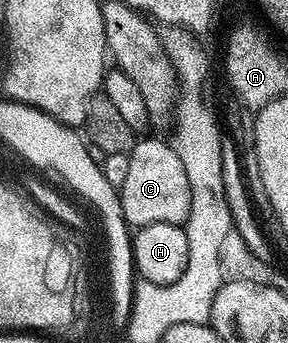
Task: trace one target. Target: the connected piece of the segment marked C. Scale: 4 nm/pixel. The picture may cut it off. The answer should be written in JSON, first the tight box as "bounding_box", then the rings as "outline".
{"bounding_box":[118,137,189,228],"outline":[[[144,137],[136,141],[129,151],[129,172],[125,175],[125,184],[118,187],[119,203],[123,209],[123,219],[128,227],[138,228],[149,224],[173,224],[183,226],[189,216],[189,180],[185,177],[185,168],[177,160],[170,141]]]}

